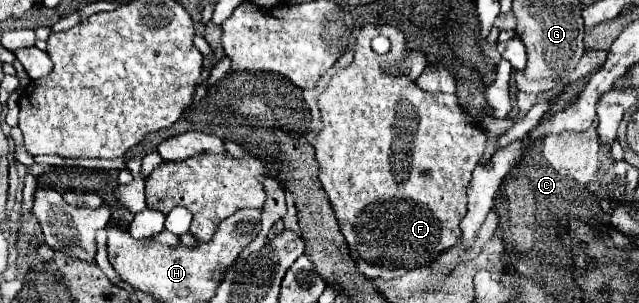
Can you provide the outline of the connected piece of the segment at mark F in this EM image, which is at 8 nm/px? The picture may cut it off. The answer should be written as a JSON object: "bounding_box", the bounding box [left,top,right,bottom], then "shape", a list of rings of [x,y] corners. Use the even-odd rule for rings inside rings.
{"bounding_box":[316,24,486,280],"shape":[[[366,24],[360,30],[360,34],[356,36],[354,62],[348,68],[338,70],[332,76],[324,94],[318,98],[318,106],[322,112],[322,132],[318,134],[318,140],[316,140],[316,160],[320,162],[320,182],[322,182],[326,194],[332,202],[336,220],[340,224],[340,232],[346,238],[350,256],[356,262],[358,272],[370,280],[374,280],[374,278],[390,280],[390,278],[398,278],[398,276],[406,274],[408,270],[428,266],[436,258],[438,252],[444,252],[444,250],[458,244],[458,238],[462,236],[458,230],[458,224],[460,224],[462,216],[466,214],[466,202],[468,202],[466,188],[468,188],[468,182],[472,178],[472,170],[476,168],[478,158],[486,150],[484,130],[478,124],[470,122],[470,118],[458,106],[456,94],[428,94],[428,92],[420,90],[412,80],[408,80],[404,74],[396,74],[396,62],[404,60],[404,56],[406,56],[406,42],[404,42],[404,36],[398,28]]]}

